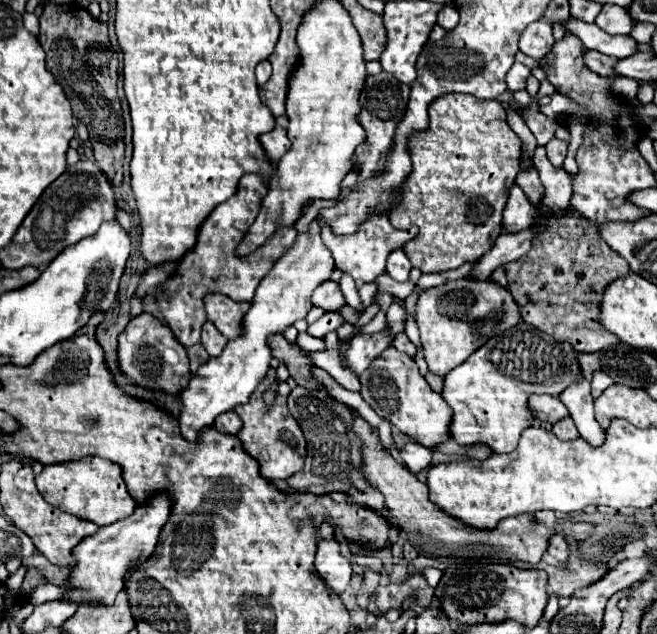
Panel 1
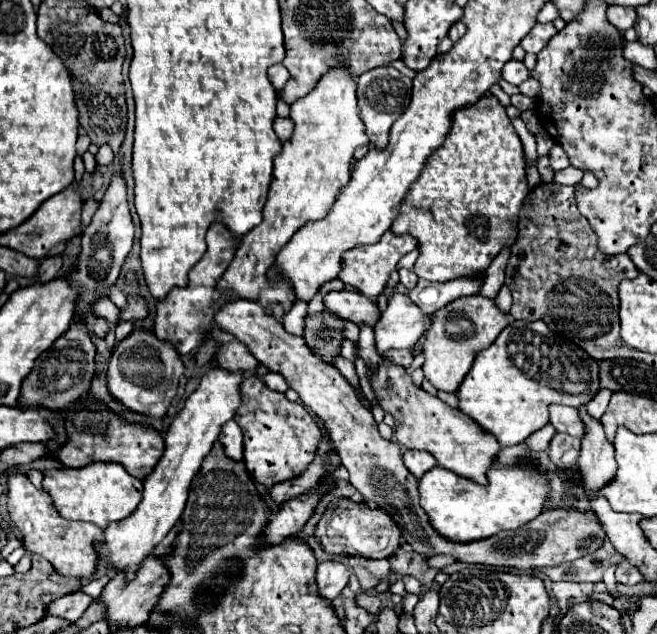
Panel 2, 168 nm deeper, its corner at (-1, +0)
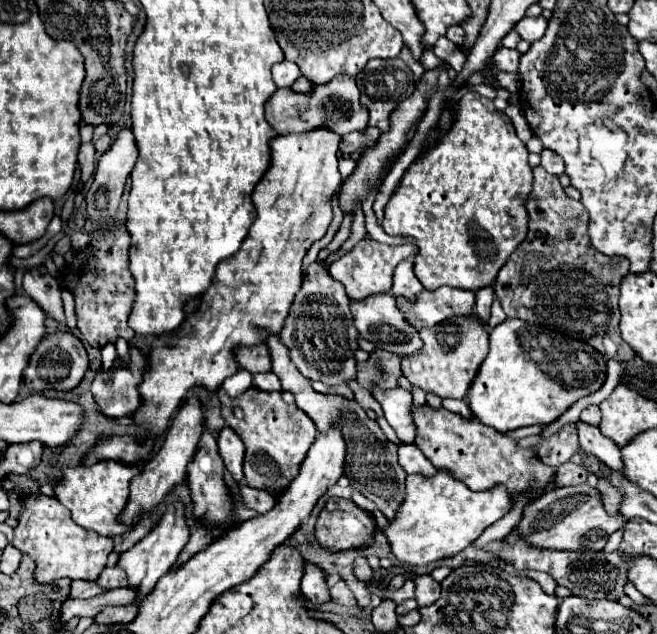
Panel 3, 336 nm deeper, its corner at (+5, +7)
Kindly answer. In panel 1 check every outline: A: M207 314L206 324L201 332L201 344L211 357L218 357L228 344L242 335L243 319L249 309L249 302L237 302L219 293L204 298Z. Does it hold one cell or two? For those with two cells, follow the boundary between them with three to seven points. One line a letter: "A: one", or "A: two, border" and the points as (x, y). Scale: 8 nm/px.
A: two, border (206, 320), (209, 320), (228, 339)

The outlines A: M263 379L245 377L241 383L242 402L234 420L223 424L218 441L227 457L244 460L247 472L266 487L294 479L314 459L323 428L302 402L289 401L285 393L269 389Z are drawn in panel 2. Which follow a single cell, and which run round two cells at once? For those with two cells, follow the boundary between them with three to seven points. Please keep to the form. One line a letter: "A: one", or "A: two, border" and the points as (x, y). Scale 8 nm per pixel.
A: two, border (233, 420), (242, 431), (243, 459)

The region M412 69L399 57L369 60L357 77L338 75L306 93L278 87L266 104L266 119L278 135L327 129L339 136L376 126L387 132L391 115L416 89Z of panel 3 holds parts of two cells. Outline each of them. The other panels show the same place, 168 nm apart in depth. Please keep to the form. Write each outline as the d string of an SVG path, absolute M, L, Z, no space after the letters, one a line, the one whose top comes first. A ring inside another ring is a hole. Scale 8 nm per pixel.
M399 57L375 58L367 62L355 80L360 88L360 102L367 107L369 112L368 126L376 126L383 133L390 130L392 112L416 89L413 75L412 69Z
M338 75L325 84L314 86L306 93L278 87L266 104L266 119L278 135L327 129L339 136L363 131L368 127L369 112L360 102L360 88L355 77Z

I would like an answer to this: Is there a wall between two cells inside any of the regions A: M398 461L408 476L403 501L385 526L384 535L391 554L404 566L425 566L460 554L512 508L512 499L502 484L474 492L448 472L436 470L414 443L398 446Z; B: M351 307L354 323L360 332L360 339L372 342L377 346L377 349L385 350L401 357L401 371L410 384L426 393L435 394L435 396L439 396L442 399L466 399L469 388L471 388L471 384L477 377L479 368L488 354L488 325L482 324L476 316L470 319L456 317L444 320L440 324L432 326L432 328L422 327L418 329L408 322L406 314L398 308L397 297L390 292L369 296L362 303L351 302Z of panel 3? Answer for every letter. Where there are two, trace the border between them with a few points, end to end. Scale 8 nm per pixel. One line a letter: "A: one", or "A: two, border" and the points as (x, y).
A: two, border (438, 471), (431, 477), (425, 477), (416, 473), (408, 474)
B: two, border (420, 329), (419, 335), (423, 342), (420, 349), (401, 358)

